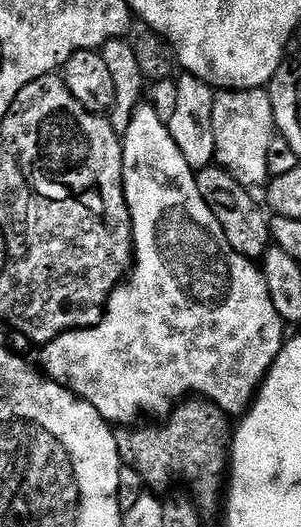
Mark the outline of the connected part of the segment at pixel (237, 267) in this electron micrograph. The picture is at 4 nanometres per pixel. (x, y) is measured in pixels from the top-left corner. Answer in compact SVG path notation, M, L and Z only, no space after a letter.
M140 103L133 111L131 124L128 125L126 134L121 136L123 149L123 185L126 194L126 204L132 217L132 233L134 234L134 261L128 272L128 278L119 283L110 294L110 300L106 302L102 312L102 320L95 327L84 327L77 331L63 331L48 344L41 348L42 364L40 370L45 378L53 383L59 383L66 387L79 399L88 401L97 409L107 423L111 425L130 425L141 415L162 415L166 417L171 414L176 401L189 396L191 392L195 396L209 399L217 405L221 411L227 413L242 413L249 408L261 382L266 378L267 371L276 361L276 357L282 352L284 334L284 320L280 313L276 313L276 305L272 305L272 297L268 293L266 277L262 274L261 266L253 259L246 259L240 253L236 253L228 245L224 237L224 229L220 229L220 221L212 217L212 209L200 197L196 171L184 153L177 148L175 141L167 127L167 120L161 119L150 103Z

